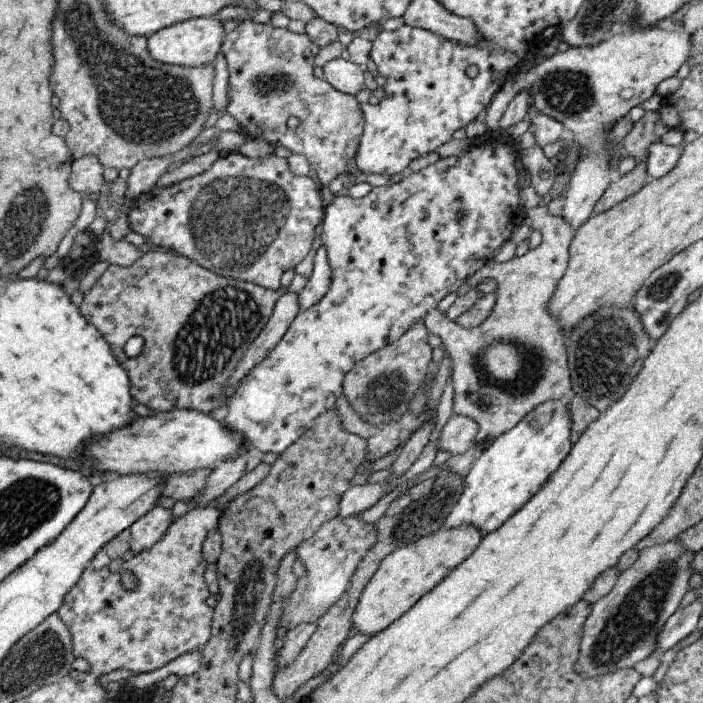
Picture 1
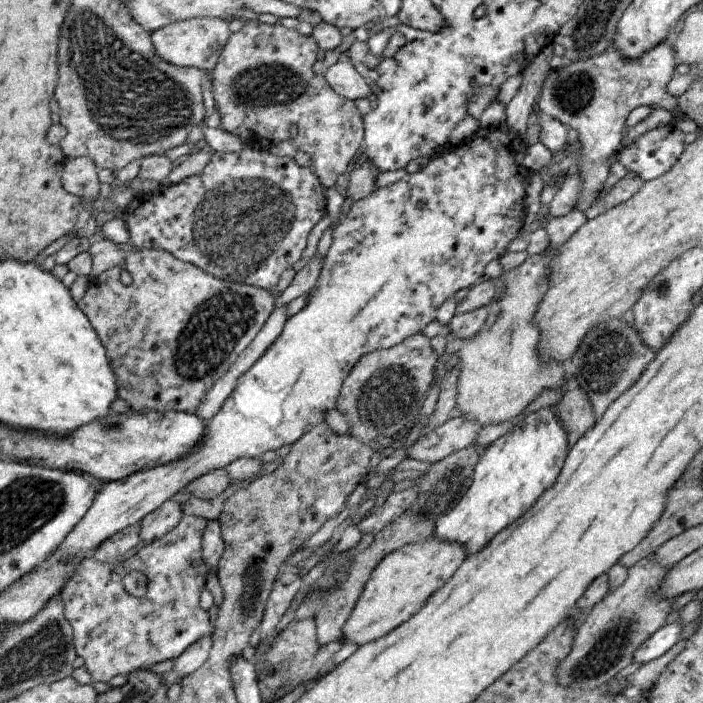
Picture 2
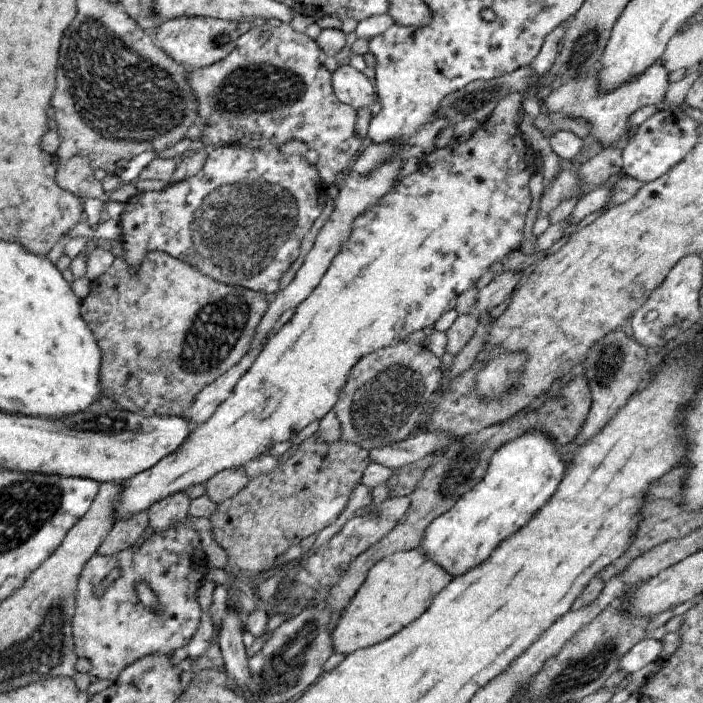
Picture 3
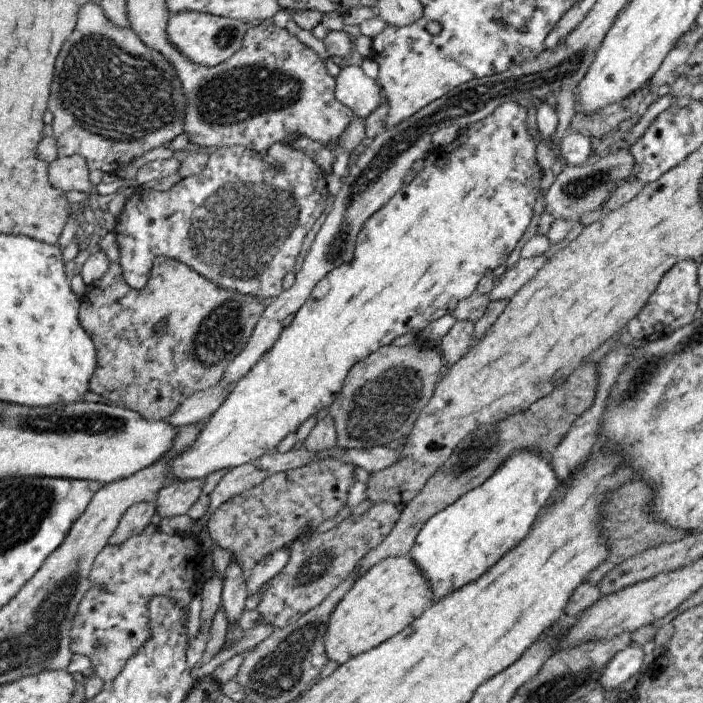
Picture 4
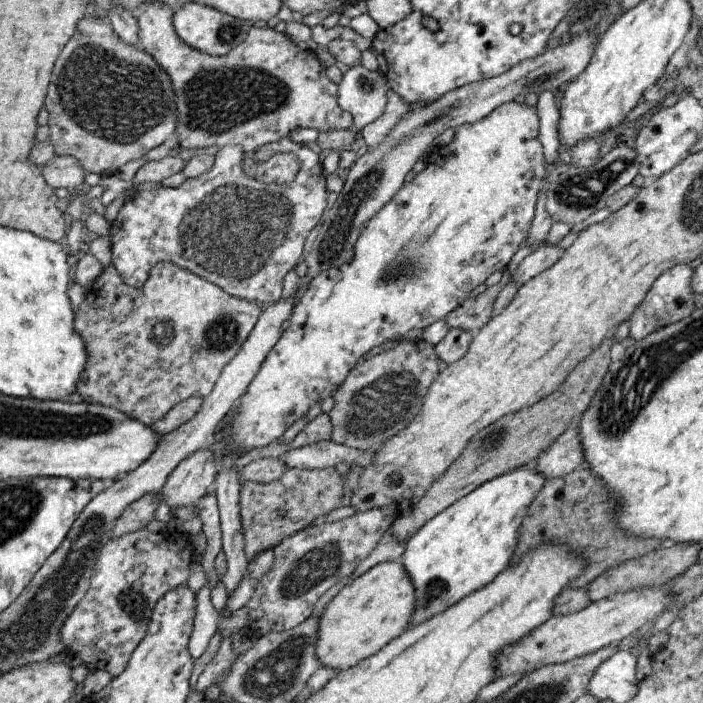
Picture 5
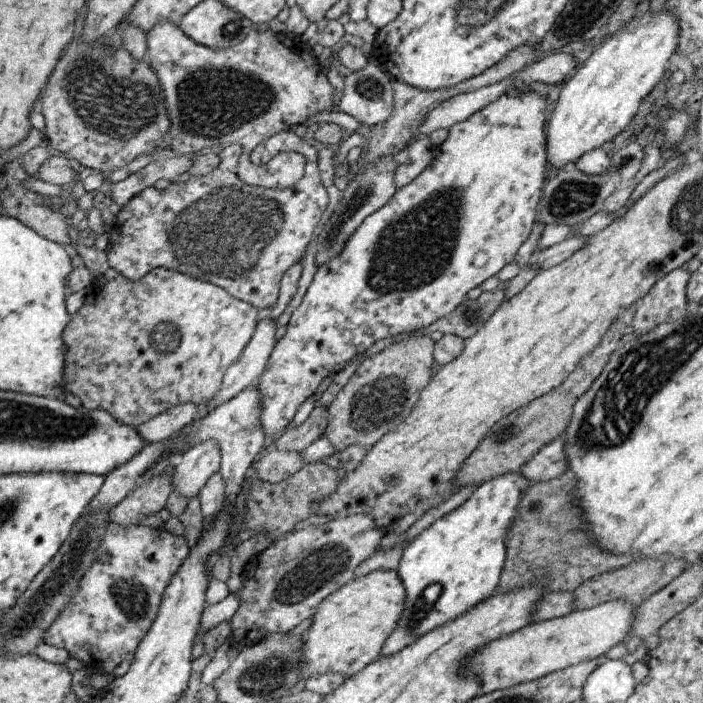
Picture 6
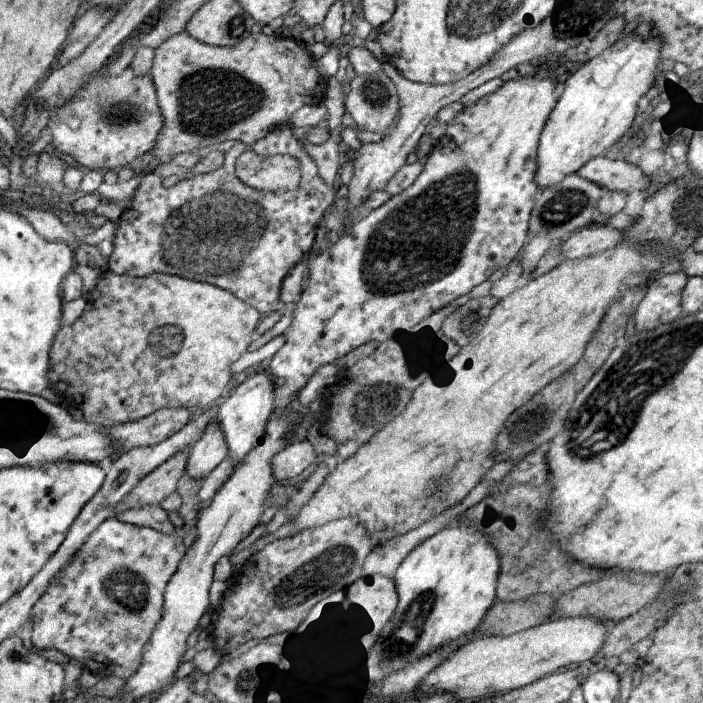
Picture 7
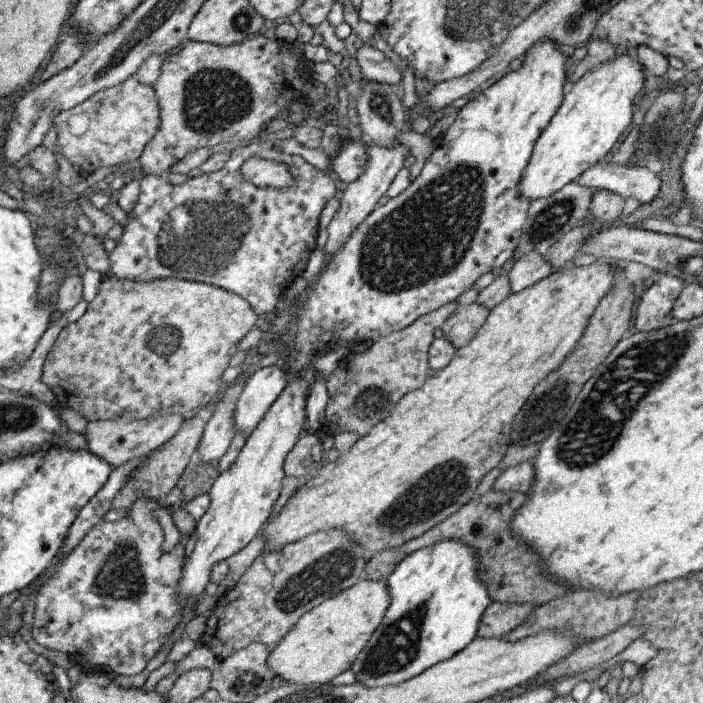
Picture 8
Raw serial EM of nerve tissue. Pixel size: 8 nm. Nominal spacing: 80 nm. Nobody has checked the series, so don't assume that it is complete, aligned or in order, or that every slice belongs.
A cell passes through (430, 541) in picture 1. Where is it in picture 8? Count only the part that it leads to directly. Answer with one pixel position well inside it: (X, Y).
(325, 642)

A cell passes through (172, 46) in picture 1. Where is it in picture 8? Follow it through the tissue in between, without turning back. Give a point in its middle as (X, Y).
(226, 19)

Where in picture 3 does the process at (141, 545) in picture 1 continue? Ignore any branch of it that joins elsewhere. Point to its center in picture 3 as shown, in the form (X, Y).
(172, 509)

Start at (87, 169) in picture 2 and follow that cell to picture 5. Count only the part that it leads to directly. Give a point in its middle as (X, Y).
(62, 171)

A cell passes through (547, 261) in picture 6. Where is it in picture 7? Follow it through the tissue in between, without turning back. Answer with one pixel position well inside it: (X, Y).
(594, 239)

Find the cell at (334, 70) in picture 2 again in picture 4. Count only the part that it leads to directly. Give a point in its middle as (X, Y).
(362, 96)

